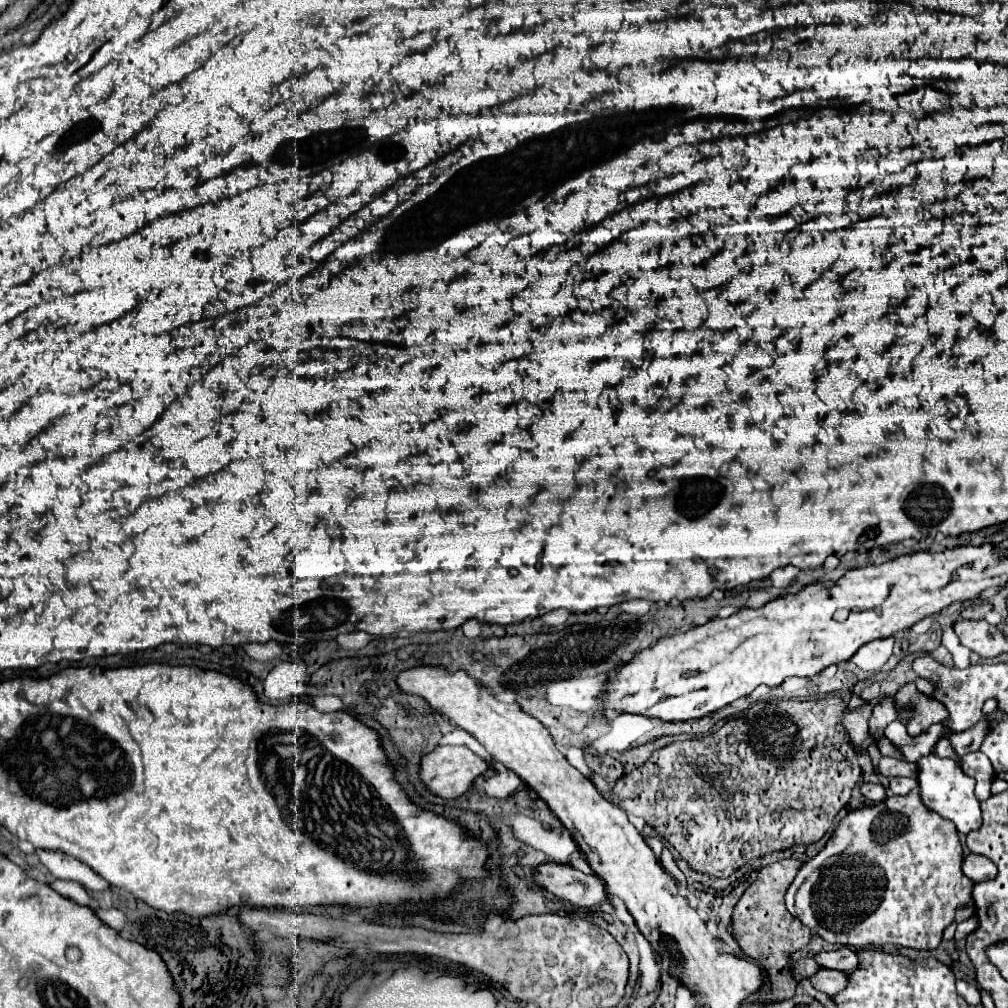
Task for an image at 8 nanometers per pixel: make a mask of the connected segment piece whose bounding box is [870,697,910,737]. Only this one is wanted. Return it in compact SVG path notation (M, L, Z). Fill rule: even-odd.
M884 697L880 703L874 707L874 713L870 717L870 735L872 737L882 737L884 727L892 721L902 721L904 725L910 721L910 709L896 709L894 697Z

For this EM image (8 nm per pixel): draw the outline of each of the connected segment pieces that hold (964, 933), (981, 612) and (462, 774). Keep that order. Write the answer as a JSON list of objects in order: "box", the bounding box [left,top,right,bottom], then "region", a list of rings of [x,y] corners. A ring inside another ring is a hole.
[{"box":[954,916,978,940],"region":[[[972,916],[967,920],[957,925],[954,939],[961,940],[966,938],[970,933],[974,932],[978,927],[978,919],[976,916]]]},{"box":[960,603,992,619],"region":[[[982,603],[982,605],[972,605],[972,607],[966,607],[960,611],[960,617],[962,619],[984,619],[984,615],[992,609],[990,603]]]},{"box":[420,747,488,799],"region":[[[436,747],[420,761],[420,781],[424,787],[442,797],[456,799],[464,795],[474,779],[488,769],[488,763],[468,747]]]}]

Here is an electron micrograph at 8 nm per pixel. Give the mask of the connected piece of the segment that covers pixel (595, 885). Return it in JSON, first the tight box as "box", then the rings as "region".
{"box":[534,861,608,907],"region":[[[544,861],[536,867],[534,881],[538,887],[574,907],[592,907],[608,901],[602,879],[596,875],[584,875],[572,865]]]}

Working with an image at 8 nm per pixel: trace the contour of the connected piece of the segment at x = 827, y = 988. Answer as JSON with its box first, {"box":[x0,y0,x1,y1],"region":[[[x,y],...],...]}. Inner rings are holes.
{"box":[812,969,848,995],"region":[[[818,969],[812,977],[812,987],[826,993],[826,995],[836,995],[840,989],[844,989],[844,985],[848,983],[846,973],[840,971],[830,971],[830,969]]]}

